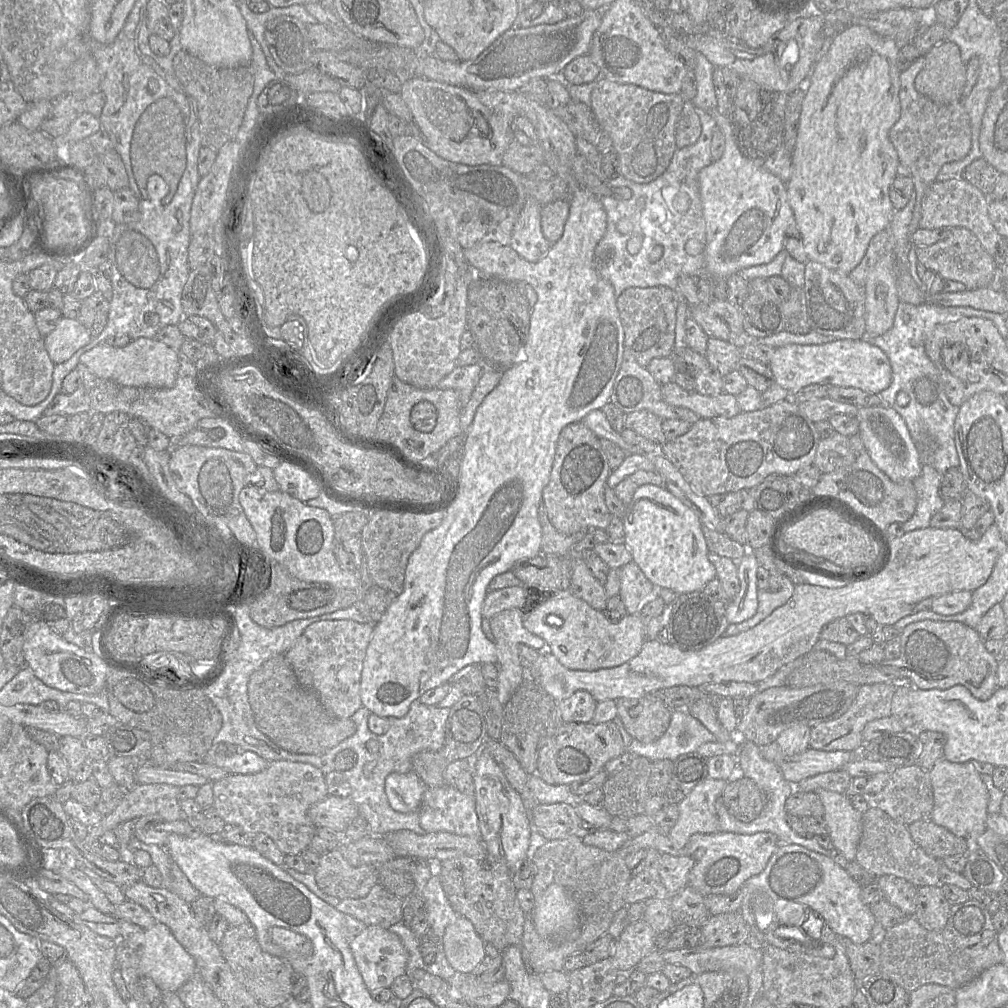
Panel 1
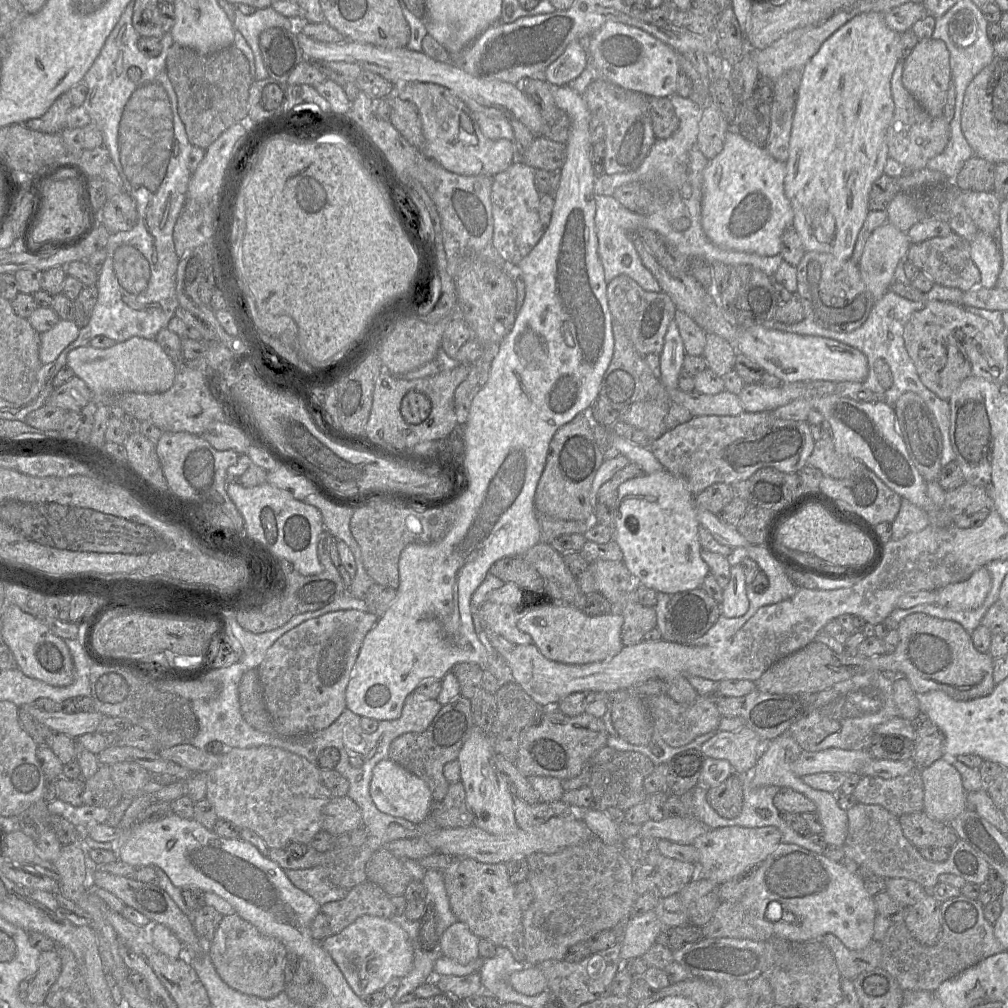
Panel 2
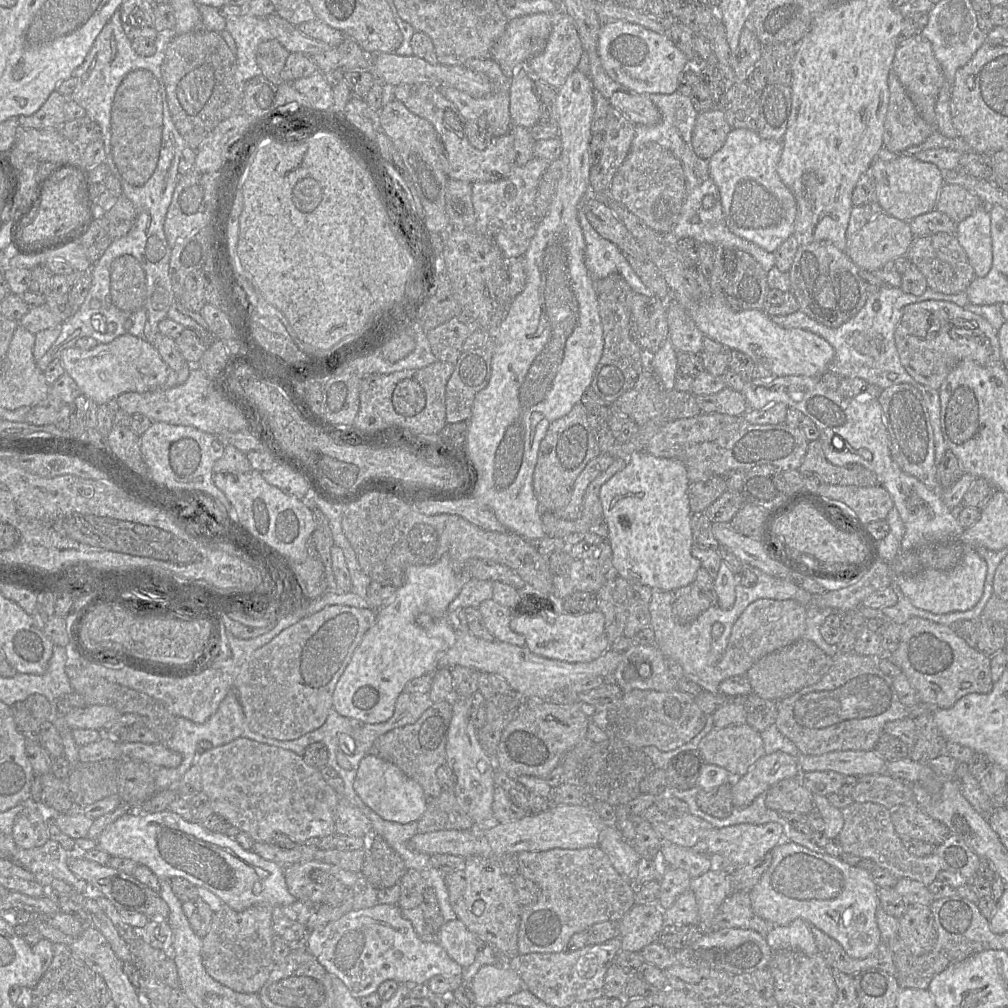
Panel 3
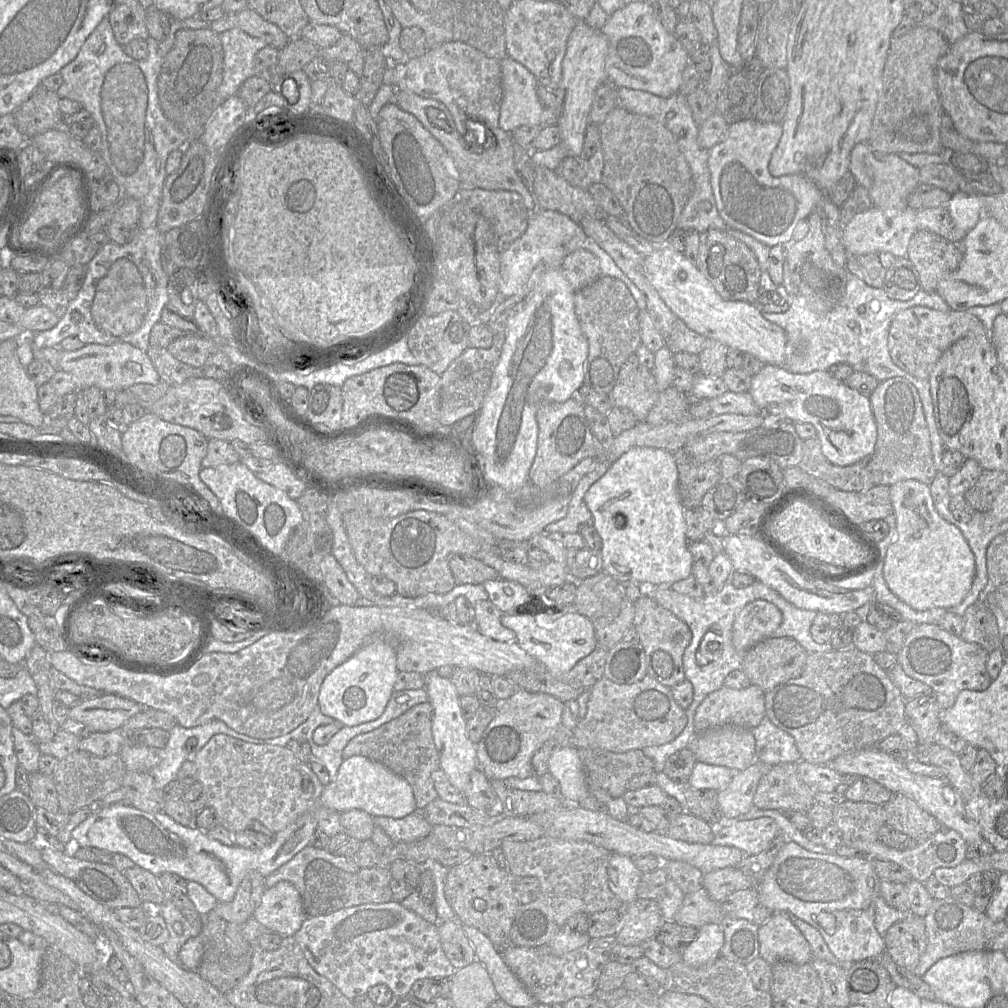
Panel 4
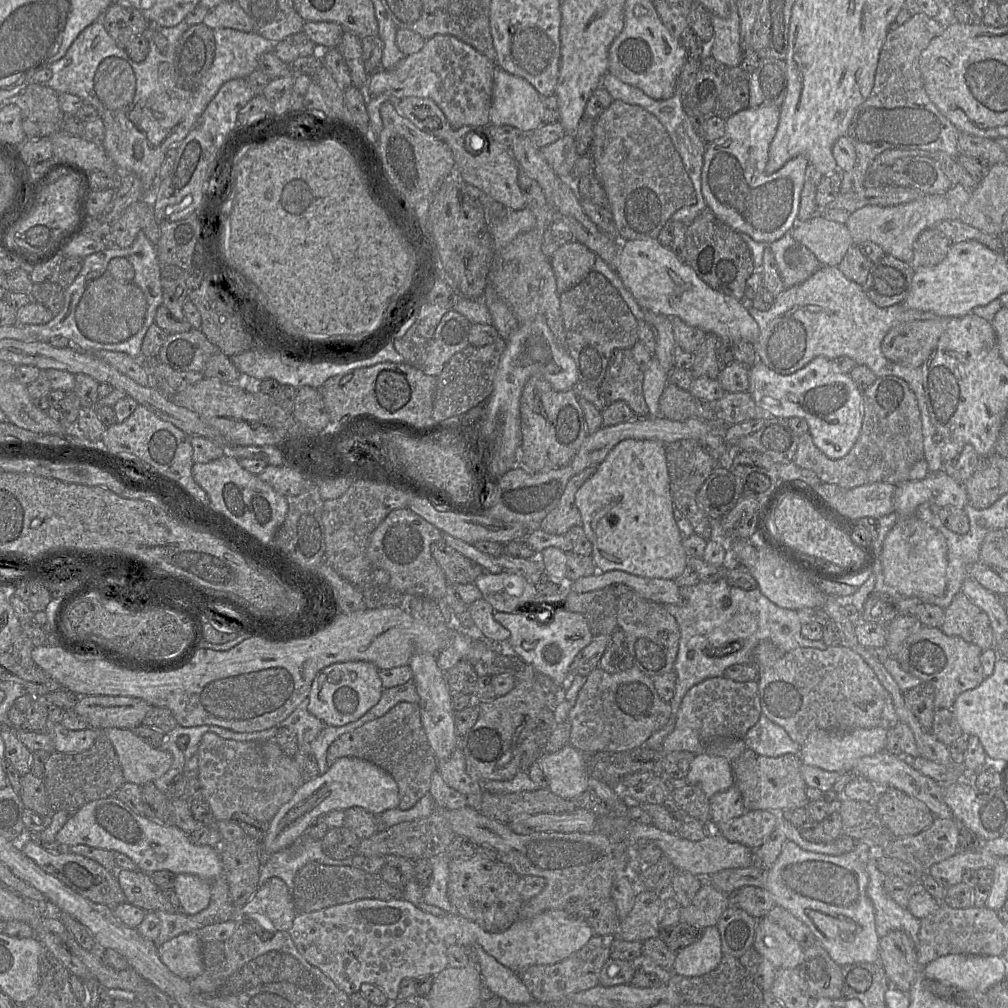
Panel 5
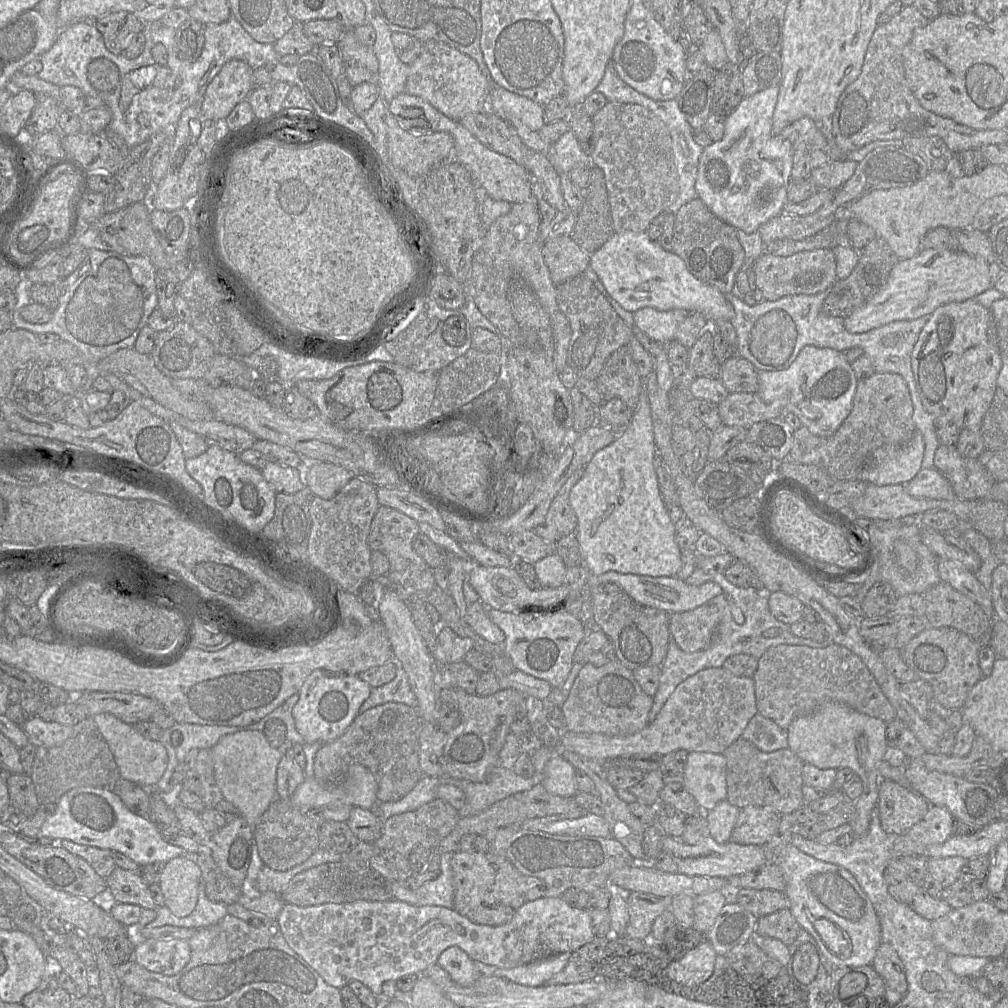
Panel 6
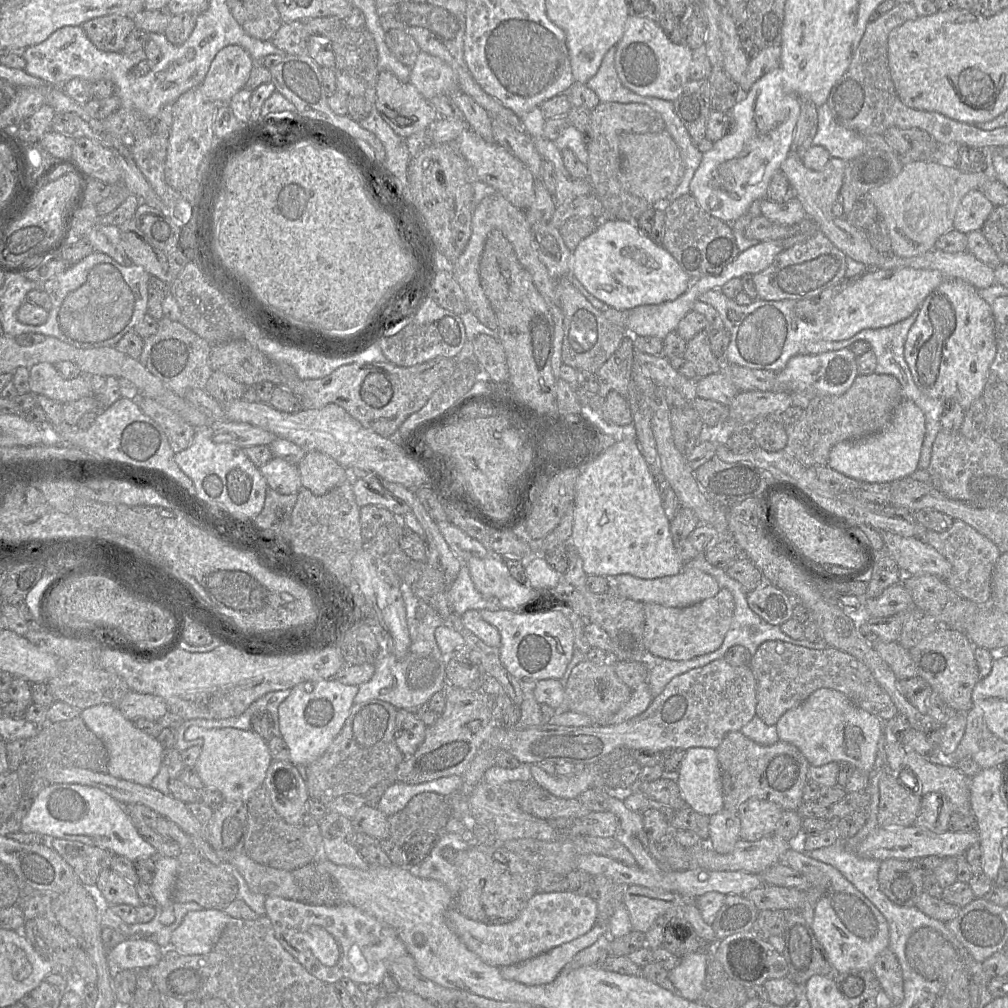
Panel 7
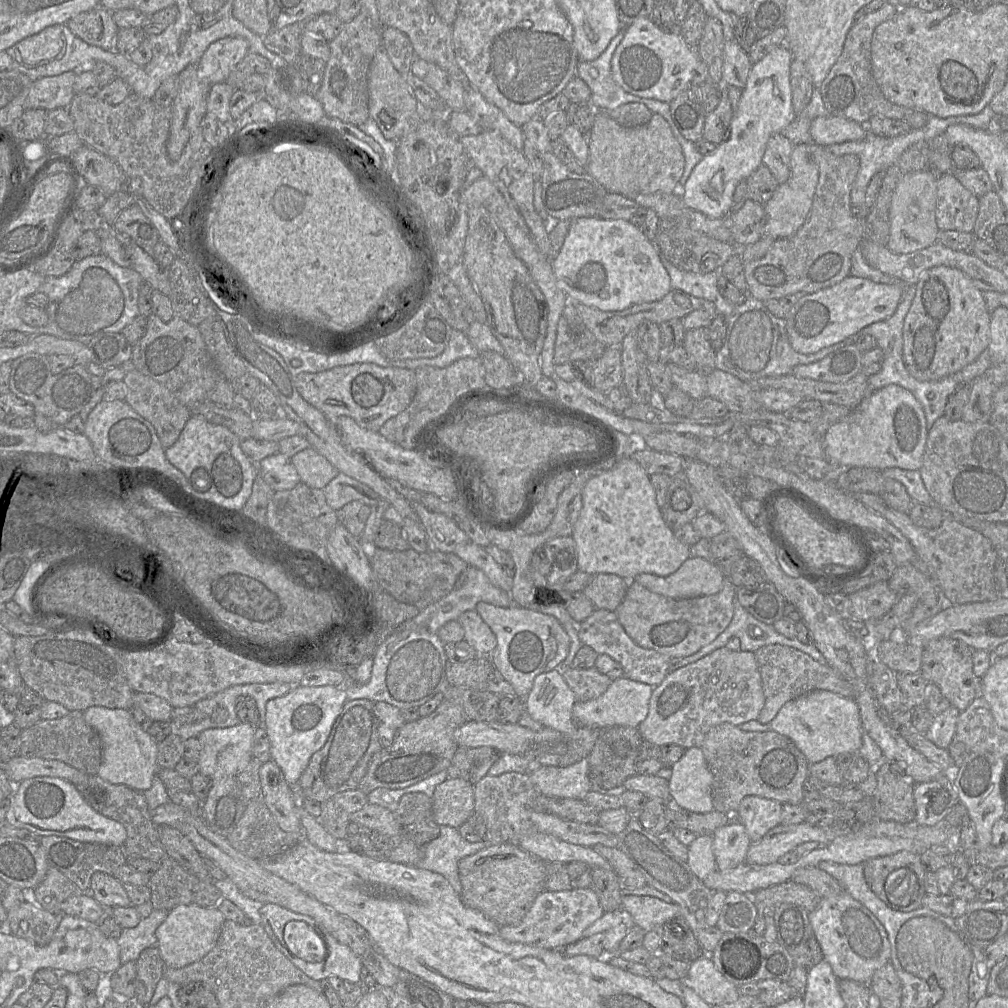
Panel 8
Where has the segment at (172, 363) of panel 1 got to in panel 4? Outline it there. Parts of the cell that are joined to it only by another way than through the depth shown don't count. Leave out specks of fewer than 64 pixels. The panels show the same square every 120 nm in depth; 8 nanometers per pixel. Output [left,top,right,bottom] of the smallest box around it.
[59,342,159,391]

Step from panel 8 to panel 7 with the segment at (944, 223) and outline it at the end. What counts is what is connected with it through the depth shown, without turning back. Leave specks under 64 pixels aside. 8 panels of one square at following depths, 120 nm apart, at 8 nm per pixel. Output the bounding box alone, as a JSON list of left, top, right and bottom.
[953,190,994,234]

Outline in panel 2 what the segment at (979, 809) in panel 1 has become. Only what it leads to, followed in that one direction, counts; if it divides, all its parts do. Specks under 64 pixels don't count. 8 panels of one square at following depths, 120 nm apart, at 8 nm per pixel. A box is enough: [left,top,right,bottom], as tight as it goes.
[920,756,968,823]

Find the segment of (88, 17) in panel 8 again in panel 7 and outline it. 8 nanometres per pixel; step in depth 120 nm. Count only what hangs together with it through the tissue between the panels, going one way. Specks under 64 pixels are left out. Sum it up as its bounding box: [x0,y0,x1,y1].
[81,14,136,52]

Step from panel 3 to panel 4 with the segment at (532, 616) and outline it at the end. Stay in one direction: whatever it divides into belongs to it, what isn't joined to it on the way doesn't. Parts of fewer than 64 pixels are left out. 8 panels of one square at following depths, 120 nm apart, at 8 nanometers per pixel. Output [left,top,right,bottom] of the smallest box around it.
[501,607,597,678]

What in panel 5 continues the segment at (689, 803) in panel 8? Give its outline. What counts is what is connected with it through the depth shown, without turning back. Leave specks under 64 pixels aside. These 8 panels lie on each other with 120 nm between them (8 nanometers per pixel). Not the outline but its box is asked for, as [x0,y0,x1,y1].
[686,752,733,798]

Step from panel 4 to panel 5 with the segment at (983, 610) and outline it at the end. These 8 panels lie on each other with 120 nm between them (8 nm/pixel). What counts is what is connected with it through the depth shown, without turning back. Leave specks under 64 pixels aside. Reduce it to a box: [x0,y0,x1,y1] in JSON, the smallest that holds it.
[941,592,994,651]

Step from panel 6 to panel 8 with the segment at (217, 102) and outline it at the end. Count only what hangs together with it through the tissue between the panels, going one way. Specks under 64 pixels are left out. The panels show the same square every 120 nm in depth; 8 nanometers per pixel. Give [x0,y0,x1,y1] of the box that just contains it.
[197,37,249,85]

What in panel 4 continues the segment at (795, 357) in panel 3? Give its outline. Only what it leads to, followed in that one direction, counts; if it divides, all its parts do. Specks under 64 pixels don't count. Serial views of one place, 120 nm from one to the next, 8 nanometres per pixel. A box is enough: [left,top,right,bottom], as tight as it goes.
[644,242,786,367]

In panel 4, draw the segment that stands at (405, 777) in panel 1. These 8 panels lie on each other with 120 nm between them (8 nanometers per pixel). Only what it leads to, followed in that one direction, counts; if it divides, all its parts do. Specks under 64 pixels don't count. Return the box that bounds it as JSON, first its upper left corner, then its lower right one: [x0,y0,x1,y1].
[320,756,417,819]

